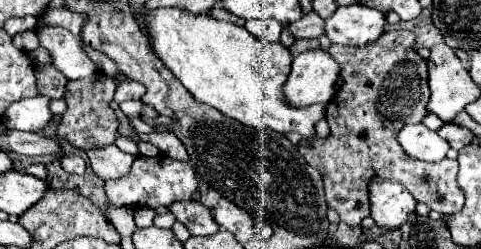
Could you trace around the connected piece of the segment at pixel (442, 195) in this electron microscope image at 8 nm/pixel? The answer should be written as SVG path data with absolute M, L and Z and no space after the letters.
M393 29L383 33L371 47L329 47L343 77L343 85L327 103L325 119L331 133L325 139L303 139L299 143L299 153L311 167L325 175L327 207L335 209L341 221L351 227L357 227L363 217L371 215L369 183L375 177L401 183L415 201L427 203L439 213L457 213L465 205L463 189L457 185L457 161L447 157L435 163L417 161L409 157L397 141L399 129L409 123L421 123L429 113L429 67L427 59L417 53L415 39L417 35L409 29Z

